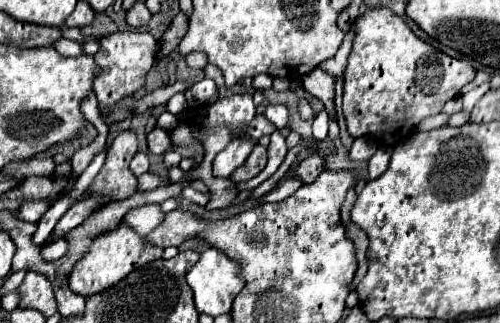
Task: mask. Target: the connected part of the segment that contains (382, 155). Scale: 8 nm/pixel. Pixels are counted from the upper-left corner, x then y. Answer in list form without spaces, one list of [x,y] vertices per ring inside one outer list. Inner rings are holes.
[[[377,149],[375,151],[375,155],[369,159],[369,179],[377,179],[387,169],[389,155],[391,155],[391,149]]]

